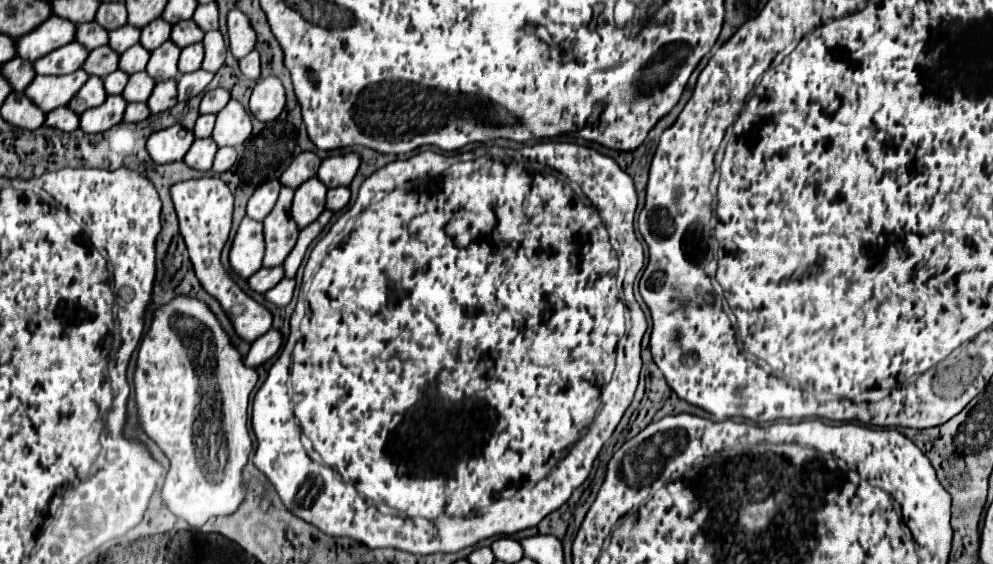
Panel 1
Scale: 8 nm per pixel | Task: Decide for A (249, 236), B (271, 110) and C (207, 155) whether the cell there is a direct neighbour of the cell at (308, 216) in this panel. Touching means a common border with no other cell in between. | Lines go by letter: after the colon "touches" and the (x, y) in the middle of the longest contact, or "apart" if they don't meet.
A: apart
B: apart
C: apart

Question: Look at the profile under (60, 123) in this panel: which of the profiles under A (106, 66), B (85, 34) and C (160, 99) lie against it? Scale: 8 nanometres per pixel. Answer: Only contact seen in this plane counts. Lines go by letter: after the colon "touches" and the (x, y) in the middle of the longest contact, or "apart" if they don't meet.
A: apart
B: apart
C: apart

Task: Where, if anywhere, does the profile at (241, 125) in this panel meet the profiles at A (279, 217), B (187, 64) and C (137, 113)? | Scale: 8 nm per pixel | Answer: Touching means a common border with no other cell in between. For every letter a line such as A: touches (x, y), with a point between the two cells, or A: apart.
A: apart
B: apart
C: apart

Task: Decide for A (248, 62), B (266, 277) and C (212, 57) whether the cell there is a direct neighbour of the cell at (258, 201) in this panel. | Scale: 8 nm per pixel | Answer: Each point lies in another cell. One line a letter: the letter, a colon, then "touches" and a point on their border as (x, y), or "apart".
A: apart
B: apart
C: apart

